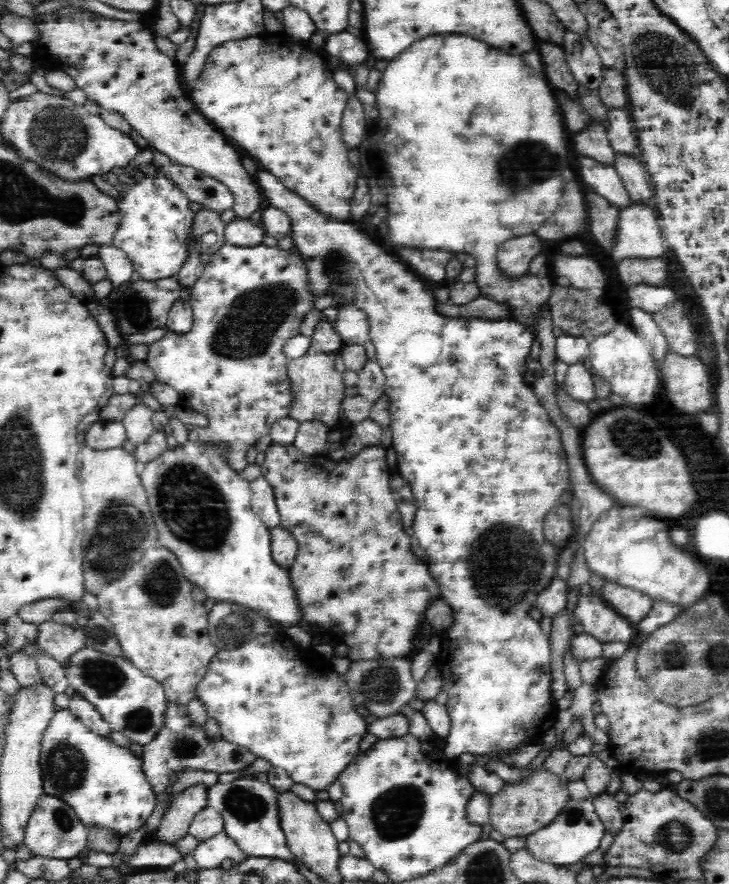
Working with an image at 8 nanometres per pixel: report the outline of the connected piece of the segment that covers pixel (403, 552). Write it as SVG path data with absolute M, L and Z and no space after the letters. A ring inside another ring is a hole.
M266 443L264 445L265 456L261 461L262 477L268 481L272 487L276 507L280 515L280 527L287 528L292 532L292 537L296 539L297 553L294 562L287 567L290 571L290 577L296 595L299 596L299 604L303 608L303 620L311 626L324 628L326 633L333 637L340 637L340 642L346 643L349 650L345 657L350 663L356 660L376 660L376 658L410 658L415 653L417 641L420 639L421 630L425 625L425 614L432 602L439 598L437 586L432 577L428 574L428 566L425 565L425 558L420 558L412 551L410 547L410 535L401 520L400 511L398 511L390 490L390 478L393 470L389 469L386 459L387 448L382 445L364 447L360 454L347 457L339 461L333 461L325 455L310 456L302 454L293 444L292 445L274 445Z

